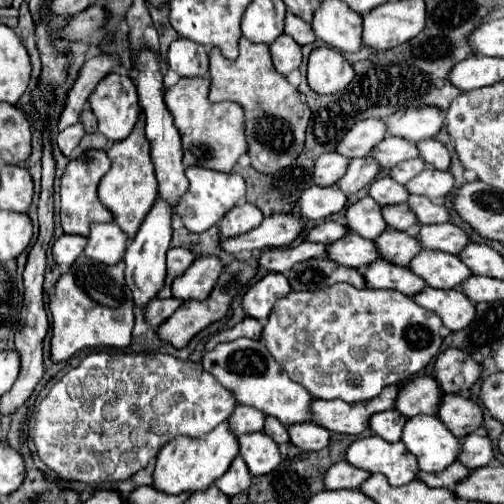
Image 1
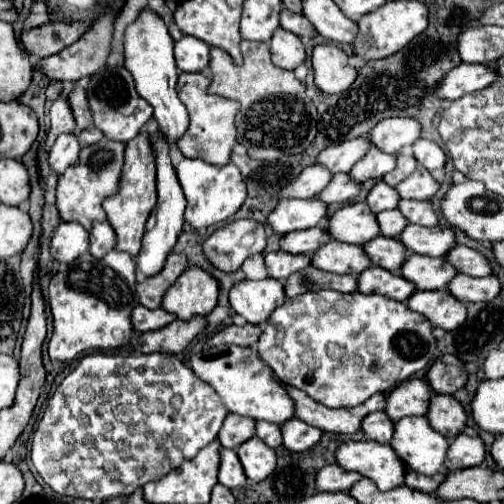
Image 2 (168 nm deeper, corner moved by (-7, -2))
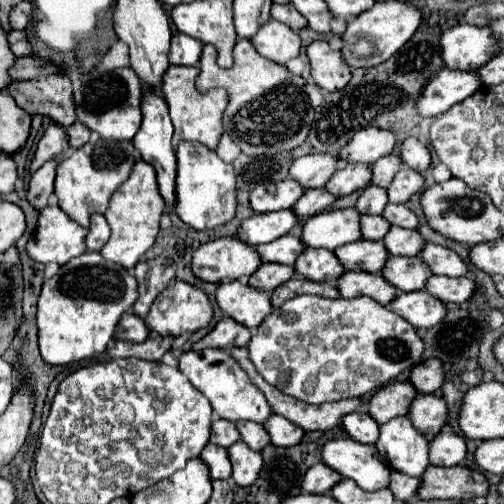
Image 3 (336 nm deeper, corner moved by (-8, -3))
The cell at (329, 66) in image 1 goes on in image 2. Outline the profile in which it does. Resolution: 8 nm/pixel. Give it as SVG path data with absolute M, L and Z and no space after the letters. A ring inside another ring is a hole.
M317 45L313 49L315 85L323 93L341 93L357 77L357 69L349 65L349 57L337 45Z

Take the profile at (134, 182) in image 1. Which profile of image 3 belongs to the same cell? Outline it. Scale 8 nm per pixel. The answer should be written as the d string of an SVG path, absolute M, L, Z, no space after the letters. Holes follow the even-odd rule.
M138 160L134 164L130 178L118 188L118 192L112 194L108 212L104 214L112 228L112 236L104 244L100 254L106 260L120 264L122 268L134 268L138 258L154 244L154 240L158 236L158 224L160 224L162 212L164 212L164 200L158 192L154 168L150 164L146 164L144 160Z

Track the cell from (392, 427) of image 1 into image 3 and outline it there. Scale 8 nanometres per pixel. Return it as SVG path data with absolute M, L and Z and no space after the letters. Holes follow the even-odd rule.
M350 412L346 416L342 416L342 422L340 422L342 430L352 438L352 440L358 440L362 444L372 444L378 440L378 424L366 414L366 412Z

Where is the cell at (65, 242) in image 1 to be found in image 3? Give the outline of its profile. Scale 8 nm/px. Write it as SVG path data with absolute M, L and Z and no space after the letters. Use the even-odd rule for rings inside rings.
M46 206L40 212L38 226L36 226L32 240L28 240L28 244L26 244L26 252L32 260L42 262L42 264L48 264L48 262L66 264L70 258L86 252L86 242L84 242L86 234L88 234L88 228L82 228L74 220L68 220L68 216L58 206Z

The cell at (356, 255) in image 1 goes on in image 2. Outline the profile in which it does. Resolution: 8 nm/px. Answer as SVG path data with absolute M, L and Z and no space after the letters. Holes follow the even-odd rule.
M333 239L331 243L323 245L319 251L313 253L311 265L317 269L323 269L323 271L349 273L349 275L357 277L371 265L371 259L367 259L361 245L339 243Z

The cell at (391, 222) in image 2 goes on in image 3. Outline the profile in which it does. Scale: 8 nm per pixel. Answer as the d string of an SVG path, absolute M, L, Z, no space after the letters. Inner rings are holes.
M360 216L360 232L364 240L382 240L388 230L390 224L382 216Z

